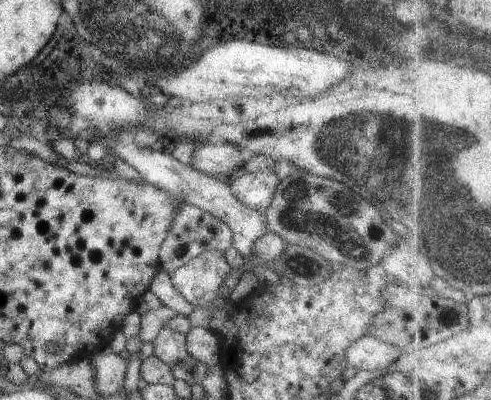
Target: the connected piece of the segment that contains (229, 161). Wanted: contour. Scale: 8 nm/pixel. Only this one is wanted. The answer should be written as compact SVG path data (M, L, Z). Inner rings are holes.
M203 141L195 148L190 158L189 165L207 175L231 174L242 166L245 160L235 146L230 143L214 143Z

